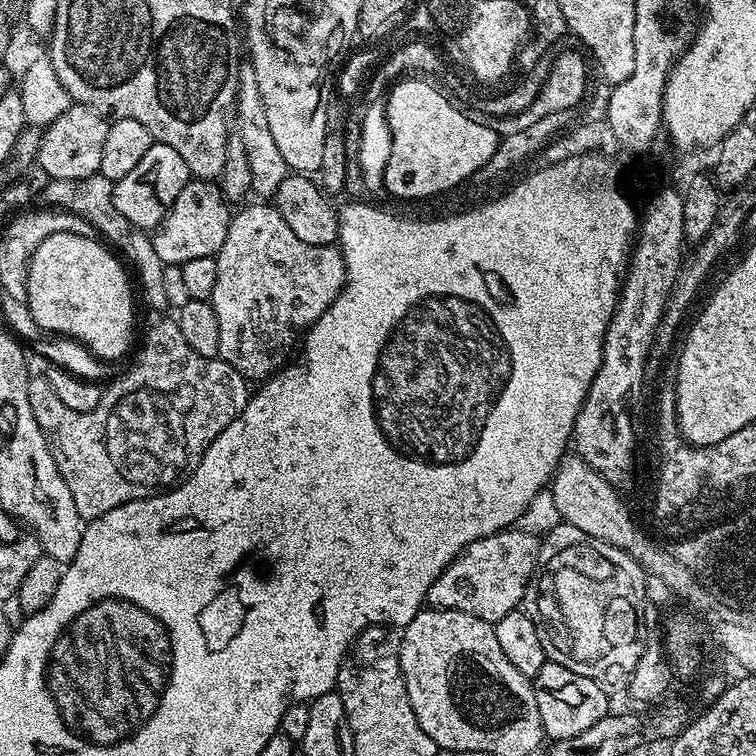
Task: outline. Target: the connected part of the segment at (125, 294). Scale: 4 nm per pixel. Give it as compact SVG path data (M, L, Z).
M50 234L50 238L46 238L46 242L38 246L38 250L34 250L34 258L28 271L26 307L33 322L38 327L45 328L45 333L76 340L102 361L116 362L119 356L126 355L132 344L132 327L136 324L136 308L132 305L134 284L132 280L128 281L123 266L116 258L118 256L115 251L109 250L92 236Z

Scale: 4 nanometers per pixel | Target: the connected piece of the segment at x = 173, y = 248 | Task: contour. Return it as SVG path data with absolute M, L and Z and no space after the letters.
M189 179L188 185L169 206L163 222L151 233L155 253L165 266L185 264L190 258L215 256L222 242L226 242L226 230L230 219L229 201L224 199L219 183L210 180Z

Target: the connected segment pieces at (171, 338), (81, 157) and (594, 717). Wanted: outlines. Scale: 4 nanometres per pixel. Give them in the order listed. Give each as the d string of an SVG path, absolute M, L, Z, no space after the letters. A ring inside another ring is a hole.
M172 318L172 320L158 321L145 334L144 345L141 346L140 353L137 354L136 361L132 364L132 369L125 376L117 375L104 388L102 402L98 402L98 406L94 406L94 410L89 412L70 410L70 406L65 406L59 400L58 394L54 394L48 377L44 374L40 374L40 376L36 374L31 377L29 394L31 409L34 410L34 415L44 431L48 443L51 444L52 454L56 459L58 470L62 474L62 478L66 478L66 486L70 486L70 495L74 497L74 506L78 506L78 514L82 514L85 521L91 522L126 502L144 500L147 496L163 493L165 490L173 487L185 474L191 473L192 469L199 464L200 459L204 457L204 452L210 446L210 442L214 442L214 438L218 438L218 434L222 434L222 430L226 430L226 426L230 426L230 422L234 422L234 418L238 418L238 414L242 414L242 410L248 405L250 384L249 381L244 379L242 374L238 374L238 370L234 370L234 366L230 366L225 360L215 356L203 356L194 350L190 350L186 338L182 338L179 319Z
M73 103L64 109L61 116L51 117L52 125L43 129L40 148L36 160L42 170L46 170L49 180L58 178L90 178L97 175L102 166L102 149L106 143L109 121L87 108L85 104Z
M545 662L542 670L538 670L532 680L532 689L538 702L538 714L542 718L544 735L552 742L582 734L610 712L610 698L600 689L598 682L582 678L582 674L566 670L566 666Z

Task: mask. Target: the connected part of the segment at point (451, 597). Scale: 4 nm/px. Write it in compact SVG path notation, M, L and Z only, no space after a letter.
M519 526L505 528L502 532L470 542L432 583L427 603L450 610L462 610L489 622L506 618L506 614L521 607L524 591L536 570L536 555L540 553L541 543L537 533L526 532Z

